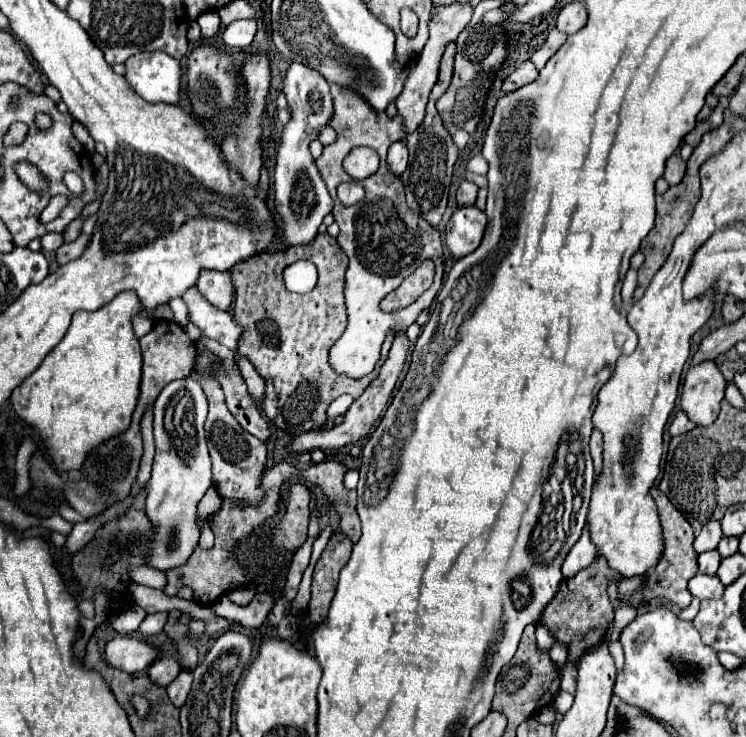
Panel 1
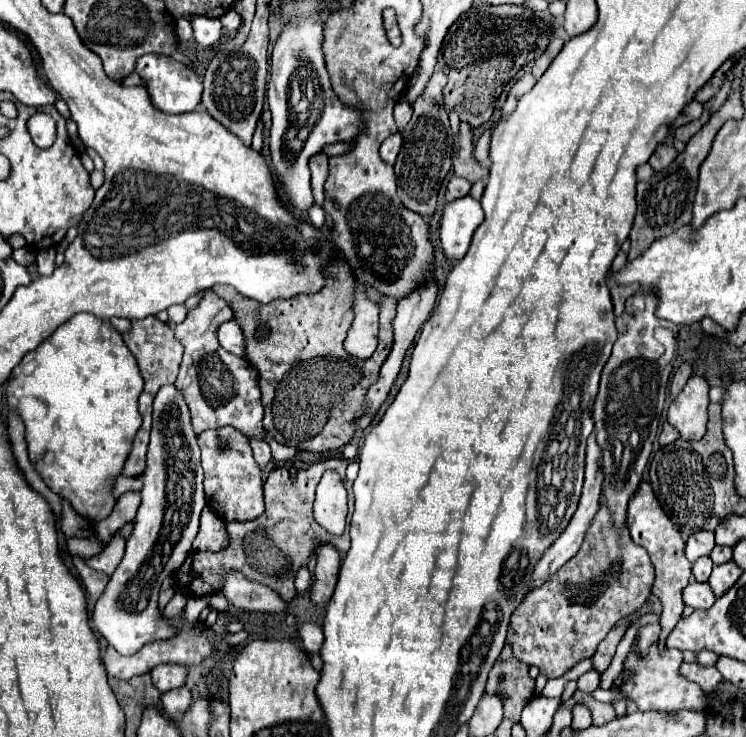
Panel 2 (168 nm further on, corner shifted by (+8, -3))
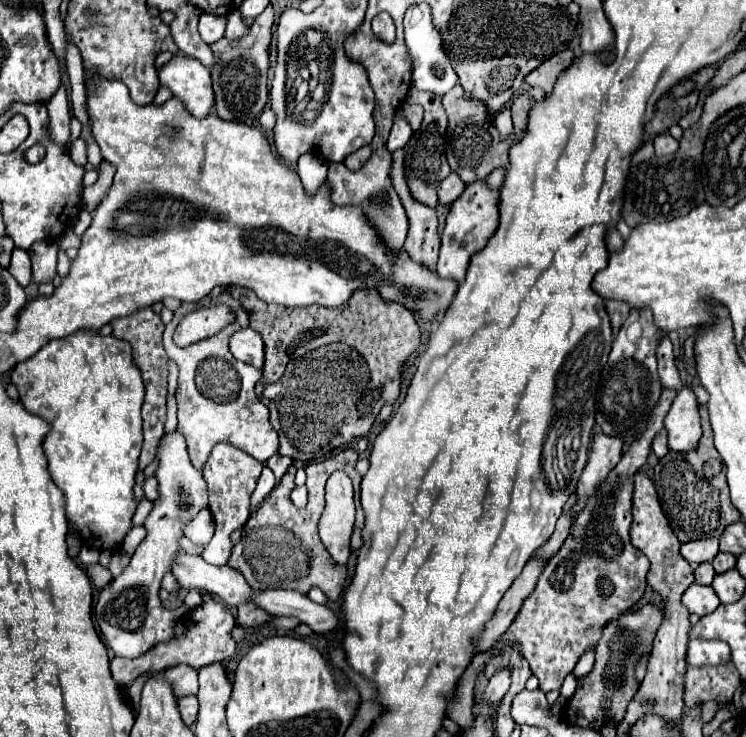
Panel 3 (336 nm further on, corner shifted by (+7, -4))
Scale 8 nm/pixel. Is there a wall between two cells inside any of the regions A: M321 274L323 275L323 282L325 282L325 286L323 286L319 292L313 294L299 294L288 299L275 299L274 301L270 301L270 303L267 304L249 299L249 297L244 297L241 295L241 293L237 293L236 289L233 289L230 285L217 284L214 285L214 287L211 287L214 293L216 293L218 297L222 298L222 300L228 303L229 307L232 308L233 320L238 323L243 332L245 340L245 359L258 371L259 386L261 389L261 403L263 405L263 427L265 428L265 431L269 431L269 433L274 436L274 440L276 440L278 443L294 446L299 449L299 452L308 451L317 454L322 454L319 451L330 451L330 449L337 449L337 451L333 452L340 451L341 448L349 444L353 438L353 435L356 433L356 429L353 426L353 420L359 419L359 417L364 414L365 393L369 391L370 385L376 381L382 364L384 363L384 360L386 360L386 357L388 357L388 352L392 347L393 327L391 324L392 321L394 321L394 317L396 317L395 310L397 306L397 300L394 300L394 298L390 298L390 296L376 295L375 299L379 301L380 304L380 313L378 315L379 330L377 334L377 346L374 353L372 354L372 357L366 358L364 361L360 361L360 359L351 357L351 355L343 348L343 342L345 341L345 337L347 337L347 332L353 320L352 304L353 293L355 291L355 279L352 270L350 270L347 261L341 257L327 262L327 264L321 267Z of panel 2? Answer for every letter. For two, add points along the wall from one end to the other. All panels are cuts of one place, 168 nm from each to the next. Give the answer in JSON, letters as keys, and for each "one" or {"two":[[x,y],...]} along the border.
{"A":"one"}

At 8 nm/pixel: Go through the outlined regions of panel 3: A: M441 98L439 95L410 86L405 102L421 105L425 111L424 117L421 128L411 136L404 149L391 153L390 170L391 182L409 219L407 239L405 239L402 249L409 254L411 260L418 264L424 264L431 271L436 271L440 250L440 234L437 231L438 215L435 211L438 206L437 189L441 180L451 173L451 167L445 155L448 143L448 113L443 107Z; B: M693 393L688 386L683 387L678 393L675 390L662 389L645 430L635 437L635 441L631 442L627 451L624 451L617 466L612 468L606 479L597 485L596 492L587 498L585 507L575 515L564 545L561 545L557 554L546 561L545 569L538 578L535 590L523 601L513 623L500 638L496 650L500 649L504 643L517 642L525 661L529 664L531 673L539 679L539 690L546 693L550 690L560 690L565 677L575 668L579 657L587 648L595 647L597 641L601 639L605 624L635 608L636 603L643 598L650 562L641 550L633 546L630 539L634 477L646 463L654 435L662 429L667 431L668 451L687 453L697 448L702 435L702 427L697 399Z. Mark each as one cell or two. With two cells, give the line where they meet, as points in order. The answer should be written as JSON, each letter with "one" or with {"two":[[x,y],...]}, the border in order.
{"A":{"two":[[404,149],[405,182],[410,195],[415,200],[434,208]]},"B":{"two":[[677,393],[664,415],[664,428]]}}

